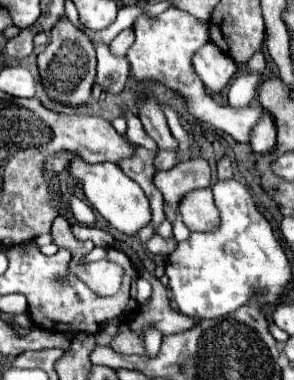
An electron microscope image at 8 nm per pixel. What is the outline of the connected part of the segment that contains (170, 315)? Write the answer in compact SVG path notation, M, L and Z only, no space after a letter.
M137 264L137 268L139 268L141 278L145 278L145 280L151 282L153 296L127 322L127 326L133 332L141 334L141 328L145 324L153 324L163 334L177 334L177 332L185 332L185 330L189 330L189 328L193 328L193 326L199 324L197 318L185 316L185 314L181 314L181 312L177 312L177 310L171 308L171 302L169 302L169 296L167 296L167 288L159 282L159 278L155 278L155 274L147 272L147 268L143 264Z

